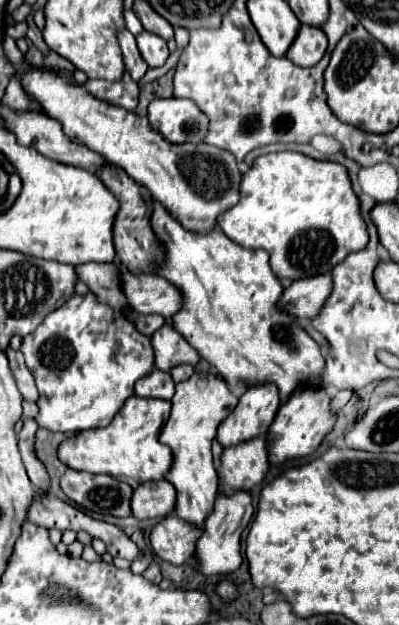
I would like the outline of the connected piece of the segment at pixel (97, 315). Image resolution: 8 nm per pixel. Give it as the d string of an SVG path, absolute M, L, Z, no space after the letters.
M87 292L83 296L81 294L73 294L71 300L67 300L63 306L59 306L55 312L51 312L51 316L47 316L47 320L43 320L43 324L39 324L39 328L35 332L31 332L31 334L27 334L23 338L21 352L25 356L25 362L27 362L33 378L35 378L35 384L37 384L39 394L41 394L41 398L37 402L39 416L35 420L39 422L41 428L47 428L47 430L53 430L53 432L81 432L81 430L89 430L89 428L107 426L115 418L115 414L119 412L119 408L125 404L125 400L135 394L135 382L141 380L143 376L147 376L153 370L153 366L155 366L155 350L151 348L151 338L145 336L145 334L141 334L131 320L127 320L119 312L113 312L111 306L99 304L99 300L95 300L93 292Z

